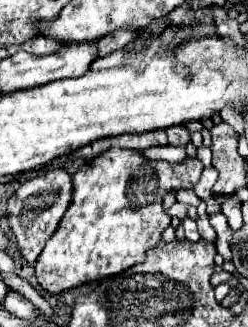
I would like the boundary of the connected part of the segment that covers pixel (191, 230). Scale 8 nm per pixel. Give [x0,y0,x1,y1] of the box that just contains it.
[182,218,200,242]

